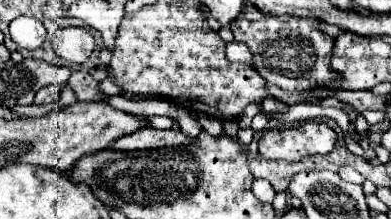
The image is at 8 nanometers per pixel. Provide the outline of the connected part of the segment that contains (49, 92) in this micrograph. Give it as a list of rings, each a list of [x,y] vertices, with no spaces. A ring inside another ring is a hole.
[[[46,85],[46,87],[42,87],[36,93],[34,103],[38,103],[38,105],[42,105],[42,103],[56,103],[58,97],[60,97],[60,89],[62,89],[60,85]]]

